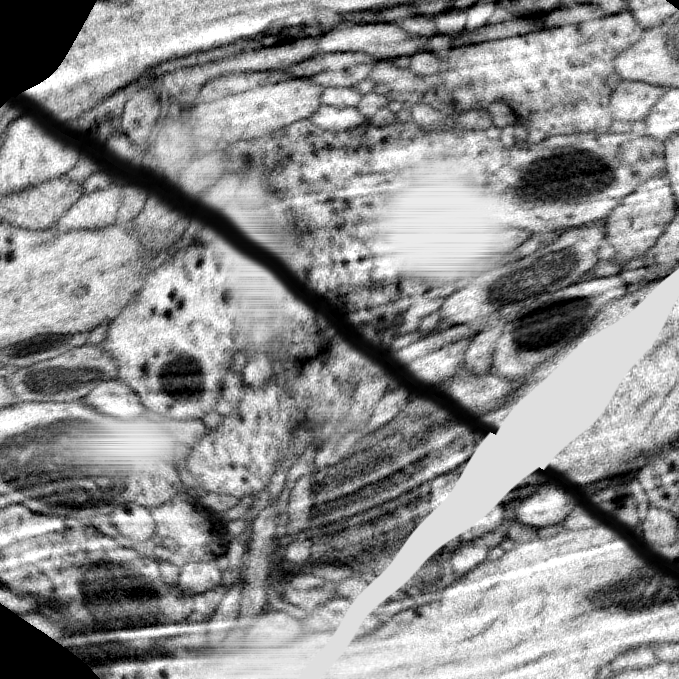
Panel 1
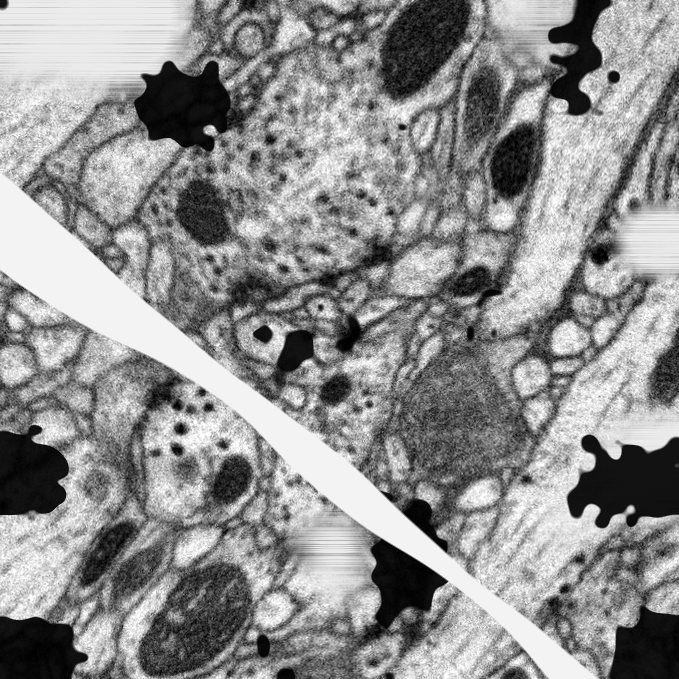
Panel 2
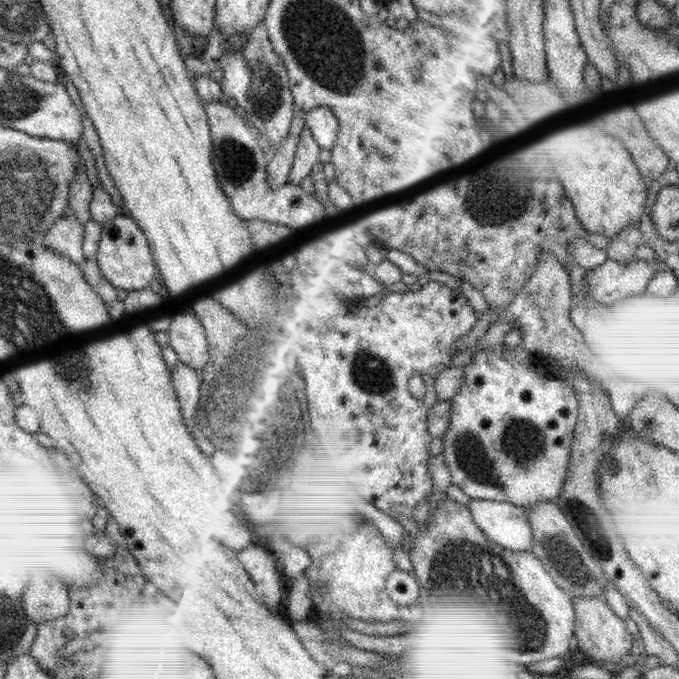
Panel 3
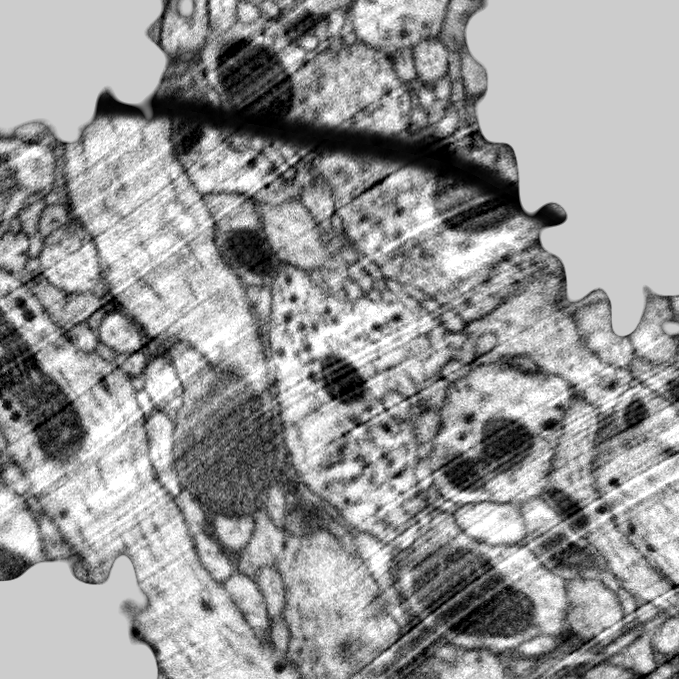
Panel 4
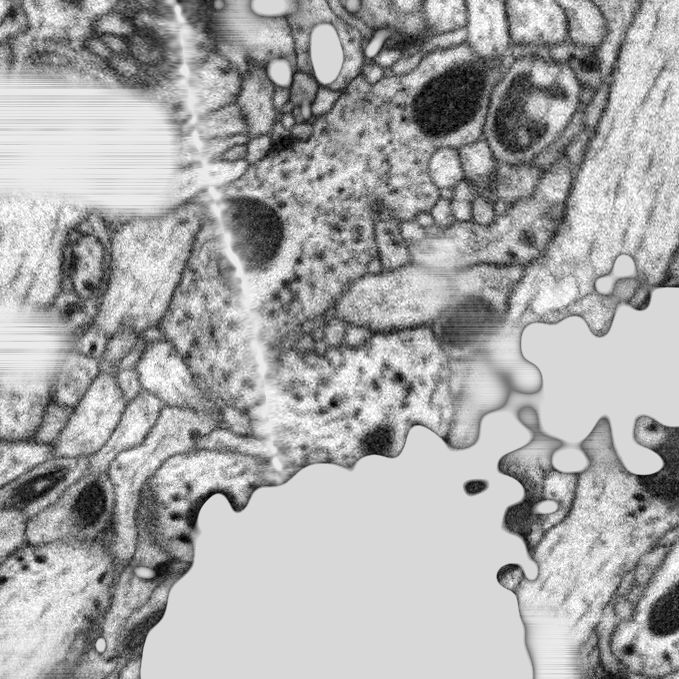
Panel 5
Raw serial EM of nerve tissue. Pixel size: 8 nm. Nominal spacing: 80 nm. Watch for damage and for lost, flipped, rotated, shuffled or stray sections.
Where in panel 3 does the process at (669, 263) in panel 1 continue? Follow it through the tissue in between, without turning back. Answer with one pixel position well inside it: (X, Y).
(193, 8)

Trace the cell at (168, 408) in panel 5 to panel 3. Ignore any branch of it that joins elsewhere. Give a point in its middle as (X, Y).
(540, 309)

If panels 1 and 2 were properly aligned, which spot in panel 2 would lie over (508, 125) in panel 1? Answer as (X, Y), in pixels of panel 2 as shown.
(347, 32)

